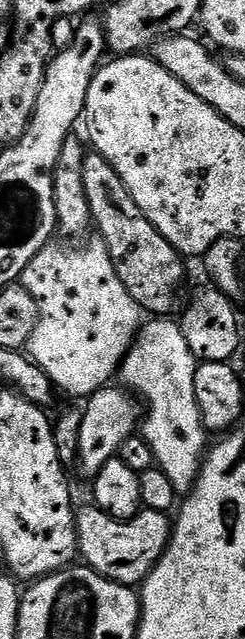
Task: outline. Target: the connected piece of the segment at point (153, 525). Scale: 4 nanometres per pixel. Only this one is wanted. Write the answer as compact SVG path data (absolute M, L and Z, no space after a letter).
M87 503L76 513L78 526L78 552L81 560L101 577L121 585L141 586L147 575L156 567L170 542L172 521L165 513L143 508L131 521L112 519L97 505Z

